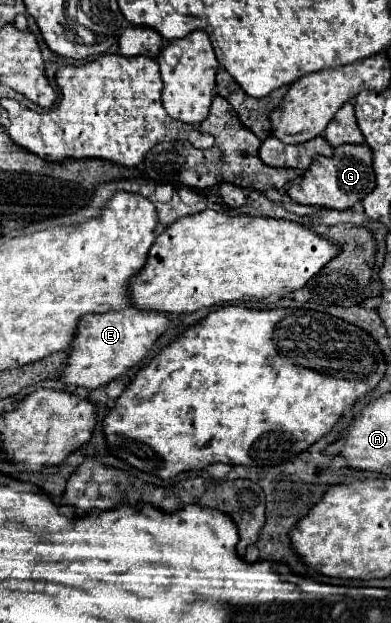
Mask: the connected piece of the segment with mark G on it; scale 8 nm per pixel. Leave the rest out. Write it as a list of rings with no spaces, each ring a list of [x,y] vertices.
[[[345,144],[335,148],[331,158],[317,156],[311,168],[303,174],[299,186],[291,186],[287,190],[289,198],[297,204],[311,204],[333,210],[349,210],[353,204],[361,202],[375,188],[375,174],[371,166],[373,152],[367,144]]]

